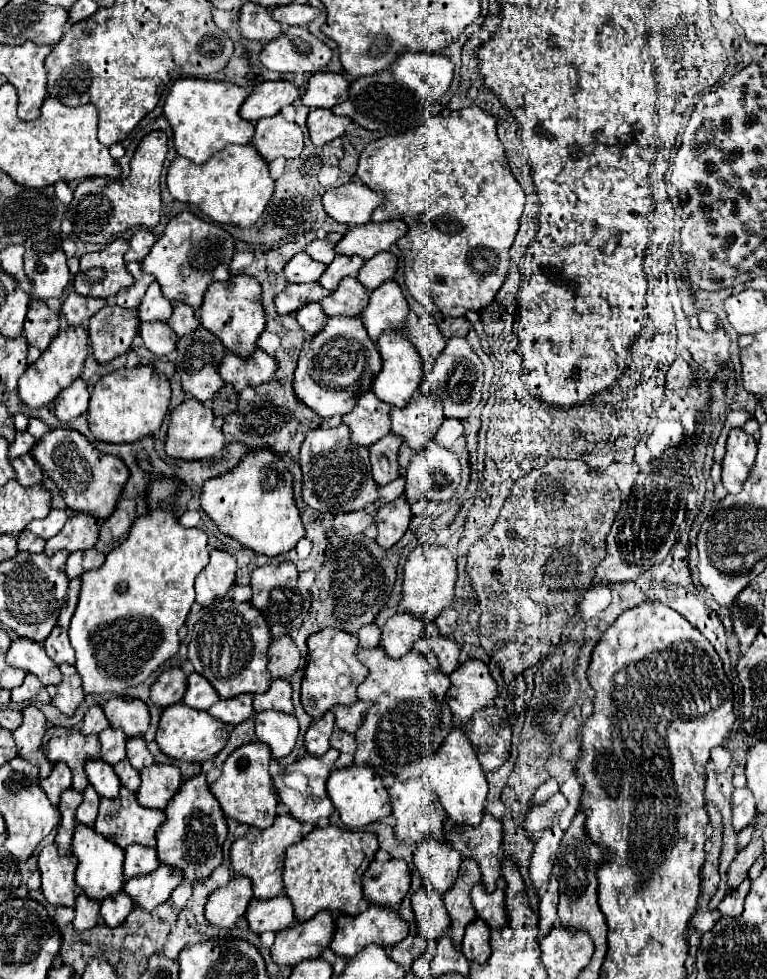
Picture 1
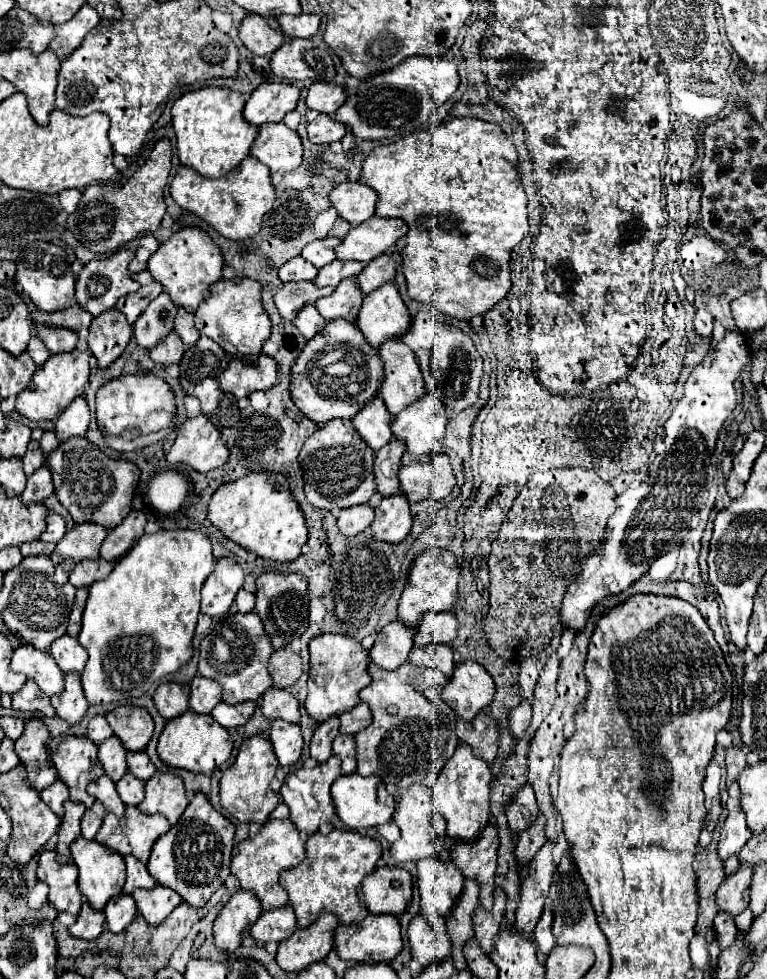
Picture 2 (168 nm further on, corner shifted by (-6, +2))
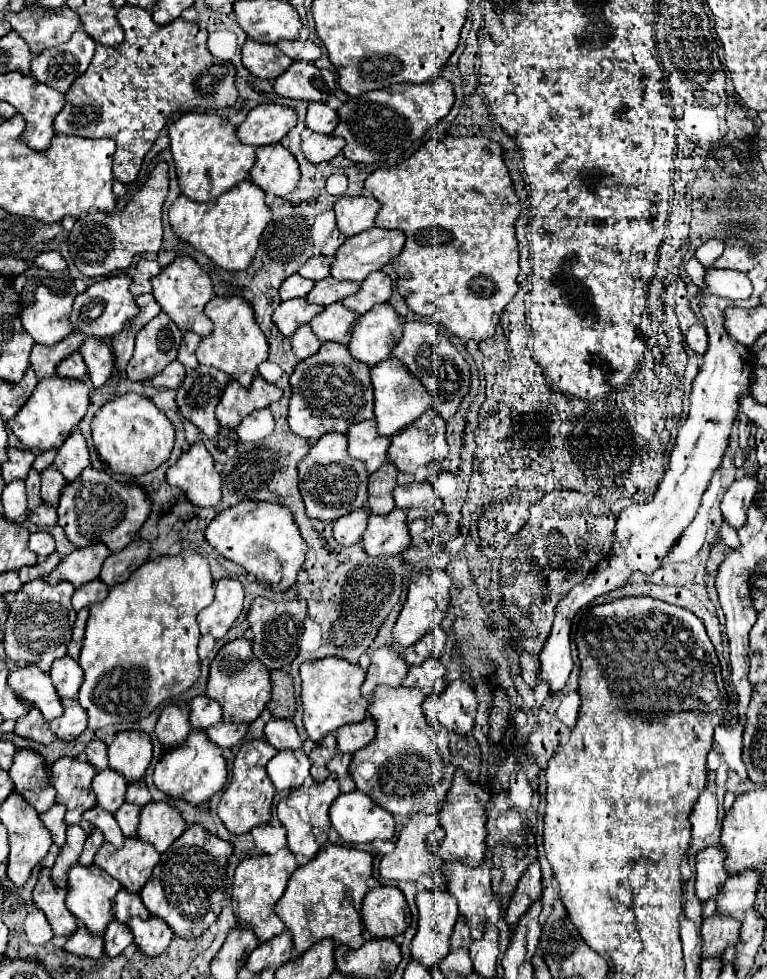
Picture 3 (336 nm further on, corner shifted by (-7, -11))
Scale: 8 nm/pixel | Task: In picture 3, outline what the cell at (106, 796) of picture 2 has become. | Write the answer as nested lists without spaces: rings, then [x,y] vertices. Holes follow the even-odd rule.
[[[94,806],[94,808],[86,810],[84,818],[86,818],[88,822],[92,822],[96,828],[100,828],[100,830],[104,832],[104,838],[106,838],[108,842],[112,842],[116,848],[122,846],[124,834],[122,834],[122,830],[118,830],[118,822],[116,822],[114,814],[110,814],[108,810],[102,810],[100,806]]]

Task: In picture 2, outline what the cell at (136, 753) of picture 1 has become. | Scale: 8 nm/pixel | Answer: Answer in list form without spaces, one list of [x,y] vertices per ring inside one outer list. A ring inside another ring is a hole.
[[[141,751],[141,753],[127,753],[127,769],[129,769],[129,773],[133,773],[141,781],[149,781],[155,775],[155,767],[149,761],[145,751]]]

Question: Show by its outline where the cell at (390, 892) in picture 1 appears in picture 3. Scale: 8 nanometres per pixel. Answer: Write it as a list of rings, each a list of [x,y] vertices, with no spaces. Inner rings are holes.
[[[378,886],[370,890],[362,904],[364,928],[374,938],[392,938],[410,926],[406,898],[398,886]]]

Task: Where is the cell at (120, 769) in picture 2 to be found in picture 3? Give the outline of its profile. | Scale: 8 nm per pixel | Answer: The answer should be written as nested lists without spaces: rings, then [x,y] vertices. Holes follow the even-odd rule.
[[[106,768],[102,772],[96,772],[92,790],[96,792],[98,806],[102,806],[108,812],[116,812],[126,796],[126,780],[116,770]]]

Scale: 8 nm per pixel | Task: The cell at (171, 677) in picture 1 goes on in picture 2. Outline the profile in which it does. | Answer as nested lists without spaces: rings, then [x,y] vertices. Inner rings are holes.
[[[163,683],[157,687],[153,701],[163,719],[175,719],[189,709],[189,685]]]

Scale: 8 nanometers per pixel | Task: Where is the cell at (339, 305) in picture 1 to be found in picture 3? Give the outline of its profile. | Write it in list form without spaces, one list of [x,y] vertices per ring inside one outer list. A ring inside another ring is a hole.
[[[336,302],[336,304],[326,306],[324,312],[320,312],[314,318],[314,322],[310,322],[310,326],[322,342],[334,340],[334,342],[340,342],[340,344],[348,344],[358,316],[360,314],[346,310],[346,306],[342,306],[342,302]]]

